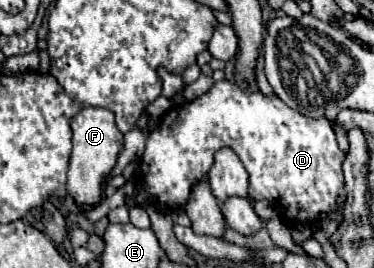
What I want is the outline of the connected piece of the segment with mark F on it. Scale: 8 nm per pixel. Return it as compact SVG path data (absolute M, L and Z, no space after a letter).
M84 107L74 119L72 119L72 157L68 167L68 193L74 197L78 205L94 207L102 201L102 185L106 175L116 167L118 155L124 147L124 135L118 131L114 123L114 113L110 109L102 107Z

